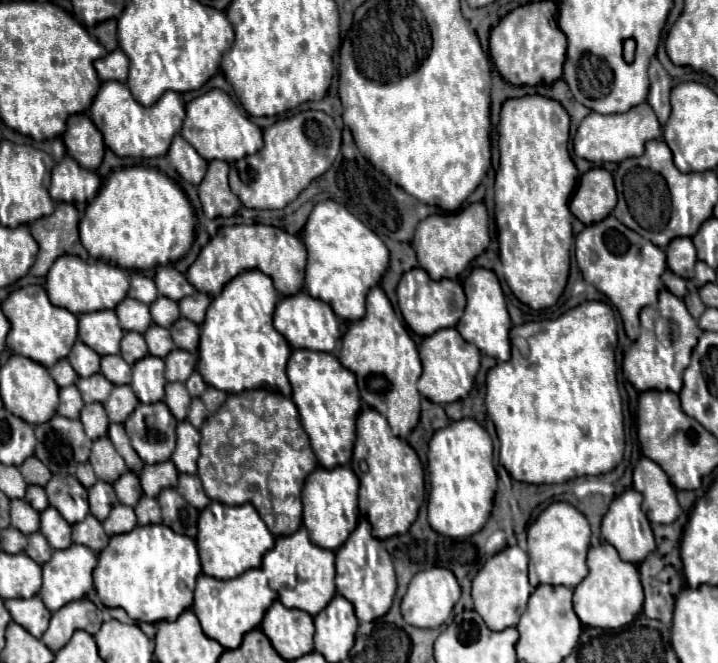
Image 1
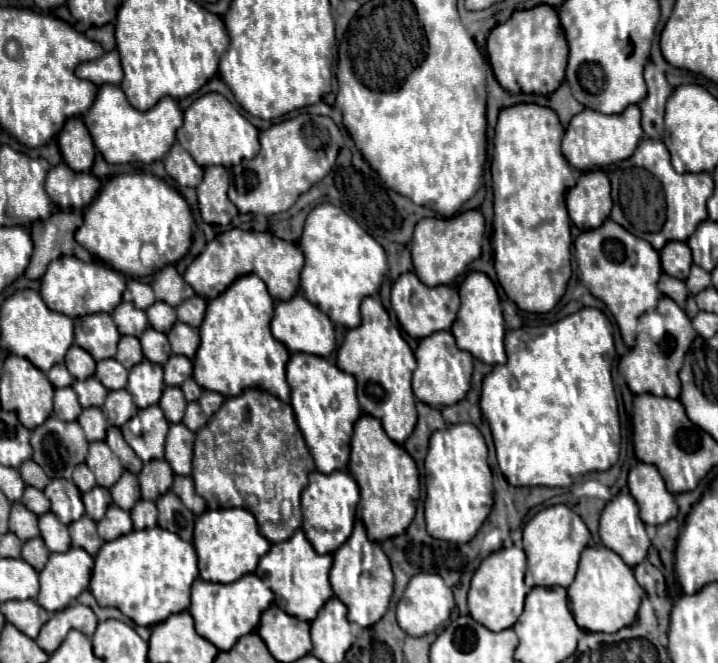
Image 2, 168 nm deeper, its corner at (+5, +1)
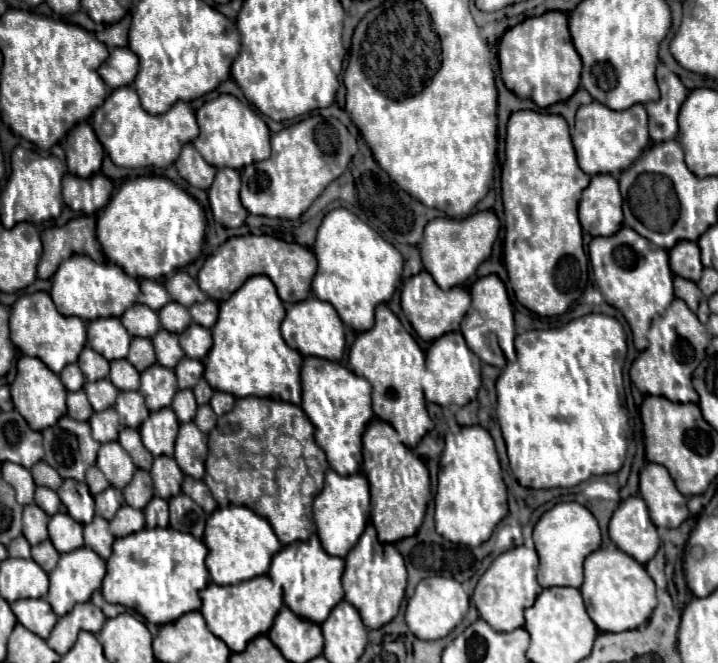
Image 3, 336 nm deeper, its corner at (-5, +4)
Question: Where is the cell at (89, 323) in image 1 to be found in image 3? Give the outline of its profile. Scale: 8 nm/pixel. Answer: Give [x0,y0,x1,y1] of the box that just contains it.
[88,318,130,360]

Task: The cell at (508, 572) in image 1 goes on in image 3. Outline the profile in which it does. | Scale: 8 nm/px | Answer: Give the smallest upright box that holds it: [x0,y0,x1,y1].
[472,546,542,632]

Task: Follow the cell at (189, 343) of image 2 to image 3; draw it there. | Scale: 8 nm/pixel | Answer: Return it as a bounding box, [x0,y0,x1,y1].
[180,324,210,360]

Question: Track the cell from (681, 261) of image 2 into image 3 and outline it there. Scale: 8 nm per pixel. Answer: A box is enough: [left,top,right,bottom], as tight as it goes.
[670,242,702,282]

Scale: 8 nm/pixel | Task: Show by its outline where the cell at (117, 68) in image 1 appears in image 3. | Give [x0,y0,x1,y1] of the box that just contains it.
[98,48,138,88]

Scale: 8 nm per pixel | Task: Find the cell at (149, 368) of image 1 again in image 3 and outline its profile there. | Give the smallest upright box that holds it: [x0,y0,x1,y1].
[140,364,178,412]

